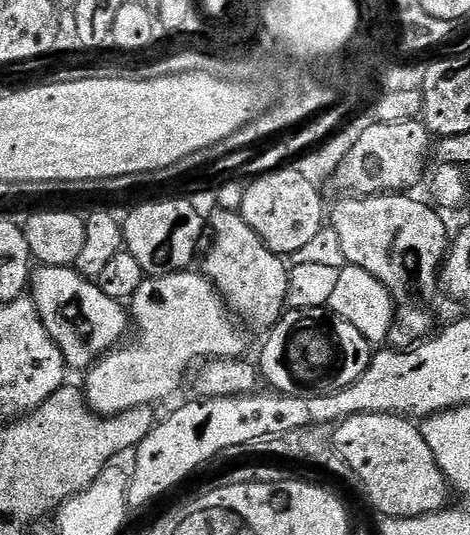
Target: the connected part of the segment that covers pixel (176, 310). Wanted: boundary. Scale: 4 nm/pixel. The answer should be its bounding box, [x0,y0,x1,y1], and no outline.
[85,271,247,415]

